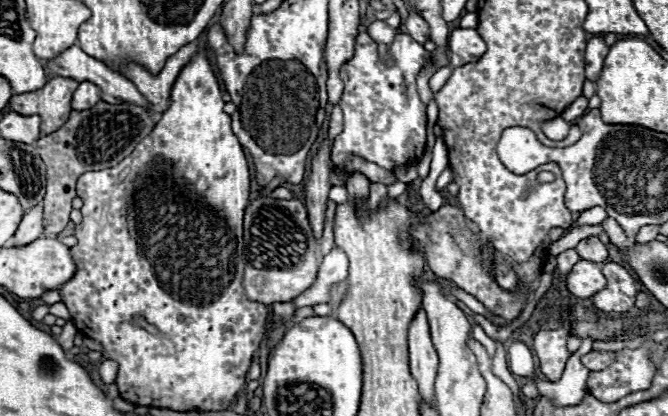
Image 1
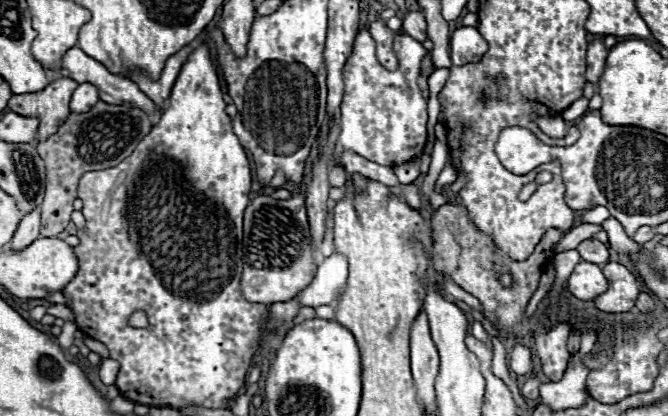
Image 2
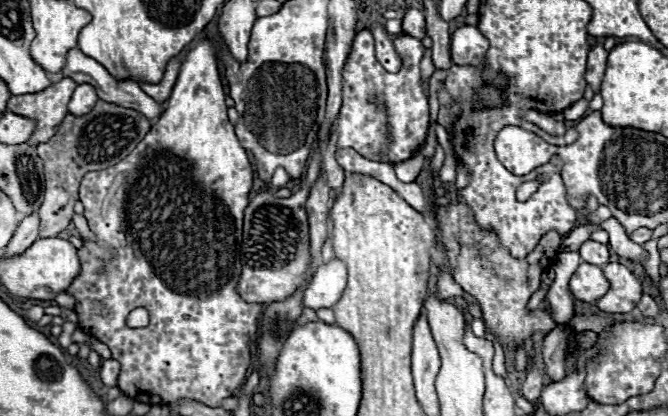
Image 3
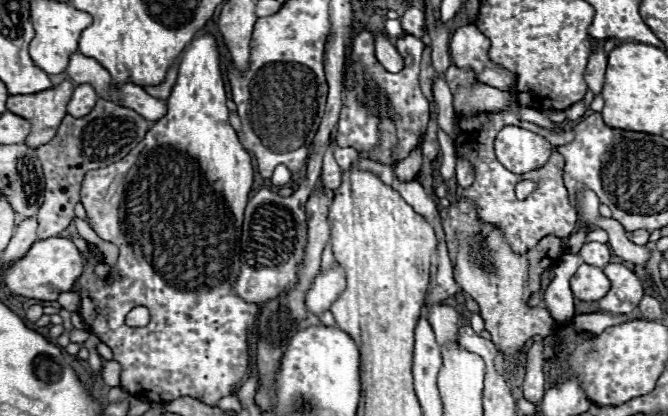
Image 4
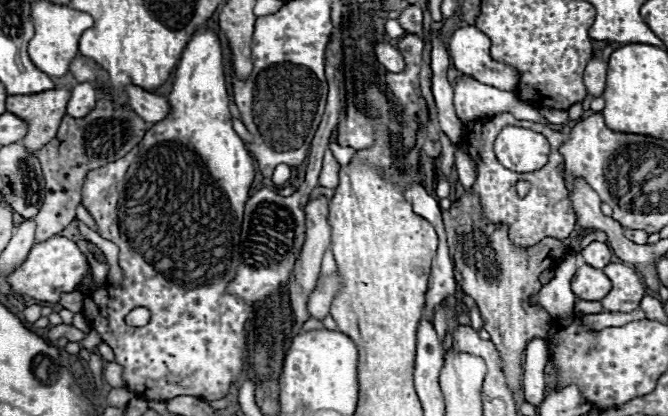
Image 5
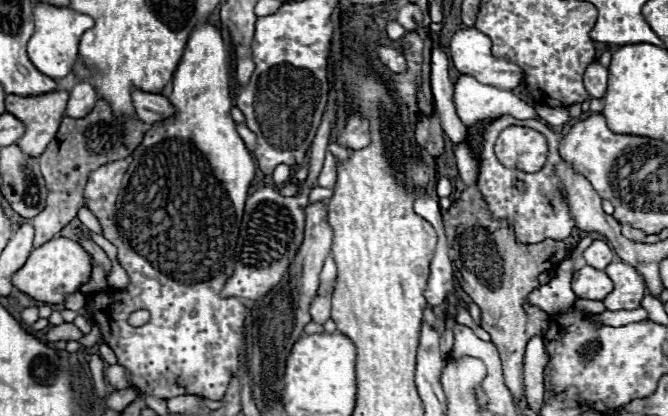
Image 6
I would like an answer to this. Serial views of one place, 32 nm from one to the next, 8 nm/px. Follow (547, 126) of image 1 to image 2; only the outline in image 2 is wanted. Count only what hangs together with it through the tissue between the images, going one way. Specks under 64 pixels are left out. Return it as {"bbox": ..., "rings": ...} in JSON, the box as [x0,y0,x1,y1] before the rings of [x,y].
{"bbox":[534,118,568,138],"rings":[[[534,118],[534,120],[542,128],[542,132],[548,134],[550,138],[564,138],[568,132],[568,126],[562,118]]]}

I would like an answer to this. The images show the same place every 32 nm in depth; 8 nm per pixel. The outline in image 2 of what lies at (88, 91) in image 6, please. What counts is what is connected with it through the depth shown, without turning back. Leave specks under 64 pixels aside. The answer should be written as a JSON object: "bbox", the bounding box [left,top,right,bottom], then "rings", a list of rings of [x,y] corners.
{"bbox":[70,84,98,114],"rings":[[[78,84],[78,88],[72,94],[72,102],[70,102],[70,110],[80,114],[80,112],[88,112],[96,102],[98,102],[98,88],[94,84]]]}

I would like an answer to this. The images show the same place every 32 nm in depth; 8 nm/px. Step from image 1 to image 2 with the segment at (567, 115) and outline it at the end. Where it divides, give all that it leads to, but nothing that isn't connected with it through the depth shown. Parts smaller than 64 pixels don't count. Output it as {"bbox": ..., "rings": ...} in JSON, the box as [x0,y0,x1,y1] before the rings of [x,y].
{"bbox":[562,98,588,122],"rings":[[[578,98],[578,102],[570,104],[570,106],[562,112],[562,118],[564,118],[566,122],[570,122],[570,120],[576,120],[576,118],[584,116],[586,110],[588,110],[588,100],[586,100],[586,98]]]}

